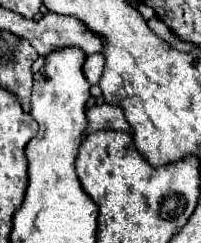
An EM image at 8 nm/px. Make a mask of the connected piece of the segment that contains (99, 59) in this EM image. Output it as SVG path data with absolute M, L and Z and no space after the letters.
M91 54L83 64L83 74L89 80L89 84L99 82L99 74L103 72L103 54Z

